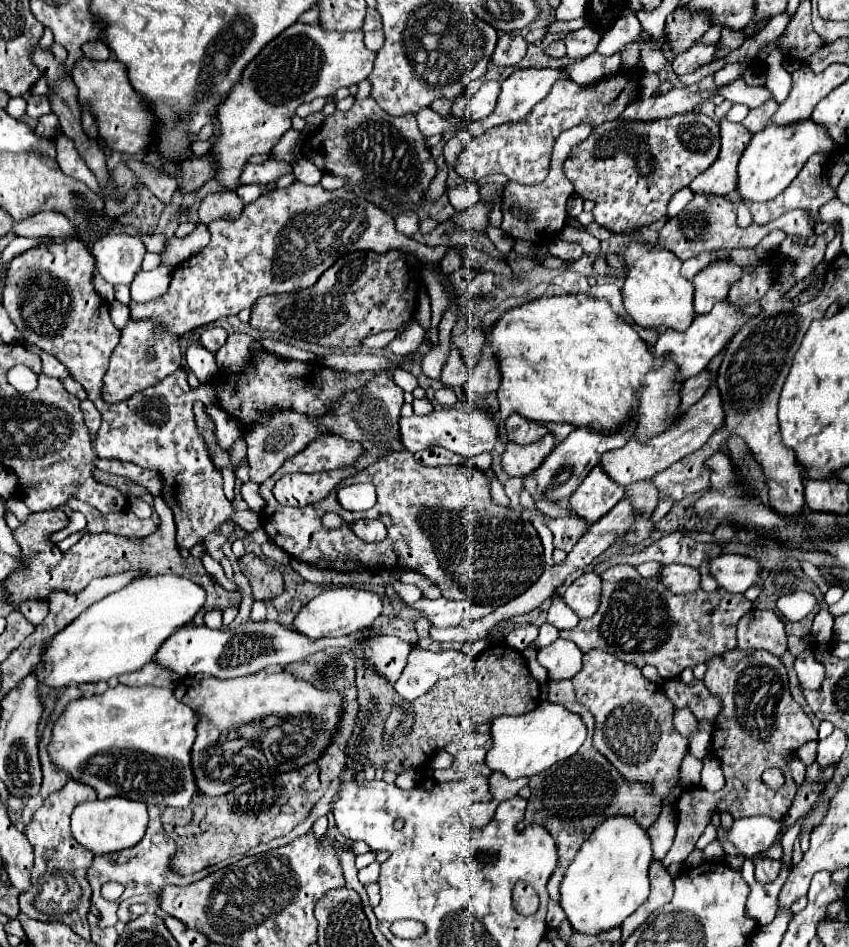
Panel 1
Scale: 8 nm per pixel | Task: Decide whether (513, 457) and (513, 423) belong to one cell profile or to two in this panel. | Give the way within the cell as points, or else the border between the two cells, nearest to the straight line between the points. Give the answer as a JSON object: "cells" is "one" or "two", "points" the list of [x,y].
{"cells":"two","points":[[509,442],[517,443],[517,445],[530,445],[531,443],[536,443],[537,441],[543,439],[543,437],[547,435],[548,432]]}

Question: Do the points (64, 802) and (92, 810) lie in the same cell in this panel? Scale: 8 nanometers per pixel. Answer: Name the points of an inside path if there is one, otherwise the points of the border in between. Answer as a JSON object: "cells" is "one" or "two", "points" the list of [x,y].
{"cells":"two","points":[[93,857],[90,852],[83,849],[75,841],[71,829],[71,815],[77,805],[87,801],[94,801],[97,798]]}

